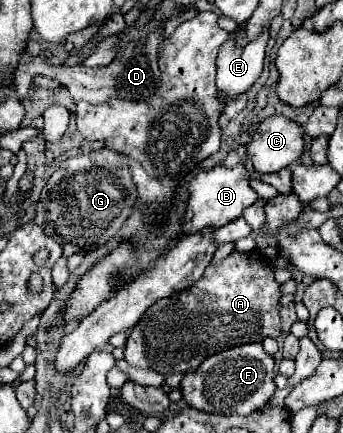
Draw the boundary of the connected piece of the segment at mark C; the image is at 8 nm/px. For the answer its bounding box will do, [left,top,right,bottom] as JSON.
[247,117,303,175]

